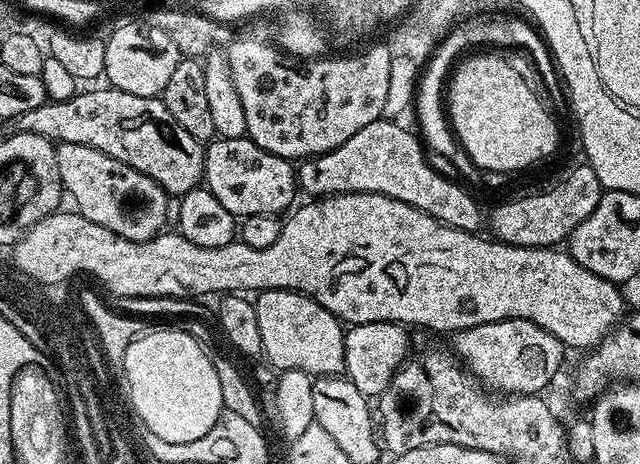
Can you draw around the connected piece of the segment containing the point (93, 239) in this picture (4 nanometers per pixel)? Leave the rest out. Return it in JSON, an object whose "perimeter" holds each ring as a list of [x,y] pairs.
{"perimeter":[[[336,193],[333,197],[318,197],[310,199],[307,205],[299,204],[282,221],[282,230],[276,237],[276,241],[268,247],[250,247],[241,239],[235,239],[227,243],[224,247],[196,247],[188,239],[184,239],[177,231],[163,231],[157,237],[147,241],[129,241],[112,231],[108,227],[100,227],[100,223],[92,223],[84,219],[82,214],[77,211],[62,213],[55,211],[48,215],[47,221],[34,229],[34,233],[22,243],[18,251],[18,261],[21,261],[23,269],[35,274],[43,281],[55,281],[63,278],[68,281],[74,277],[73,273],[87,273],[90,277],[95,277],[108,292],[114,293],[115,298],[119,297],[163,297],[163,298],[183,298],[183,299],[202,299],[205,293],[218,293],[217,295],[257,295],[265,289],[291,289],[293,293],[302,293],[306,297],[312,297],[316,303],[320,303],[332,316],[347,326],[363,325],[364,323],[380,323],[381,321],[392,321],[395,325],[411,327],[419,325],[422,329],[431,329],[434,333],[447,333],[453,335],[459,333],[461,329],[471,329],[484,323],[496,323],[497,321],[507,321],[510,317],[519,317],[525,321],[536,323],[544,327],[563,345],[581,351],[589,351],[598,342],[606,338],[607,333],[623,320],[622,313],[622,293],[615,282],[604,279],[600,275],[592,275],[588,267],[580,267],[576,259],[572,259],[569,252],[563,251],[558,247],[549,249],[533,249],[532,247],[520,247],[519,245],[505,245],[497,239],[489,236],[478,237],[477,232],[469,229],[457,229],[451,225],[445,225],[436,220],[432,215],[412,207],[410,203],[400,203],[400,199],[392,199],[388,195],[379,193]]]}

